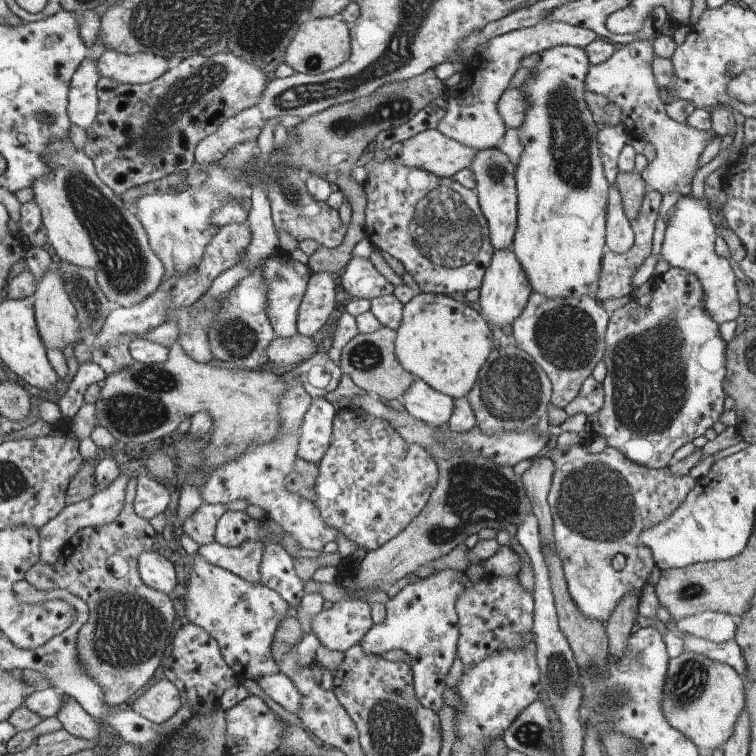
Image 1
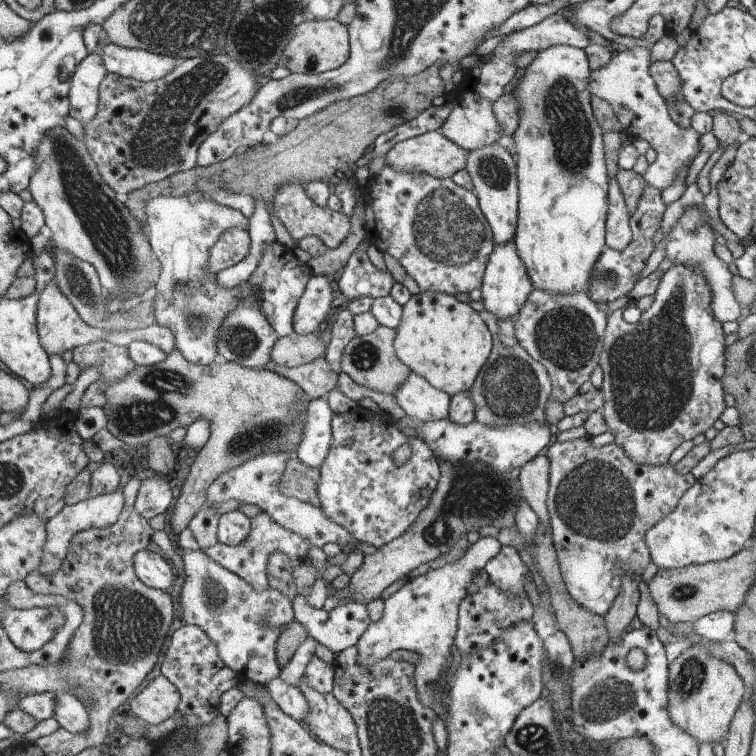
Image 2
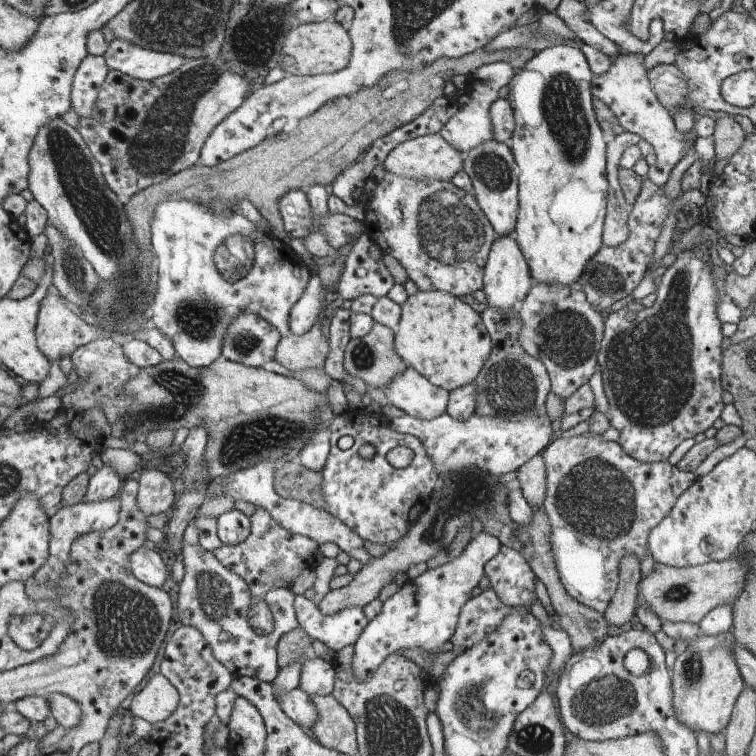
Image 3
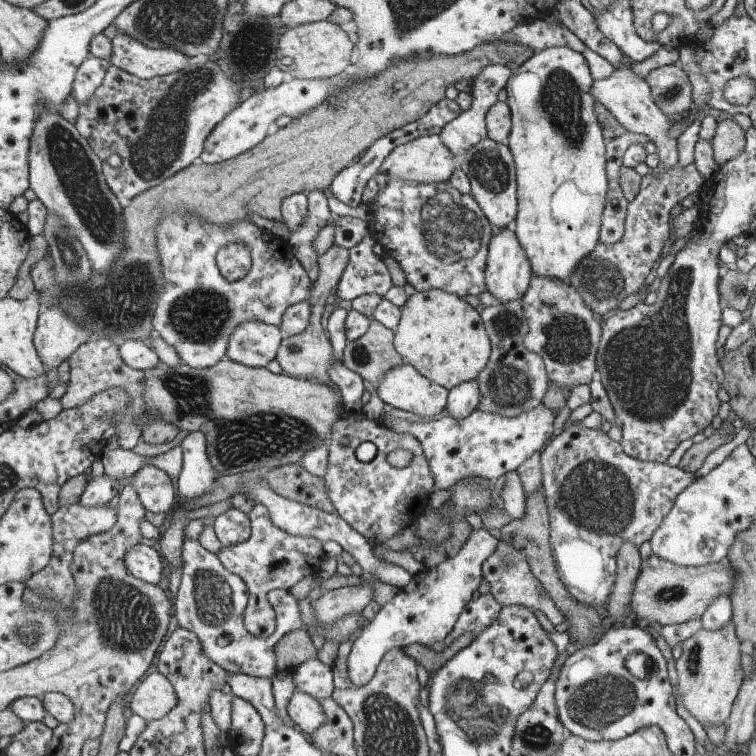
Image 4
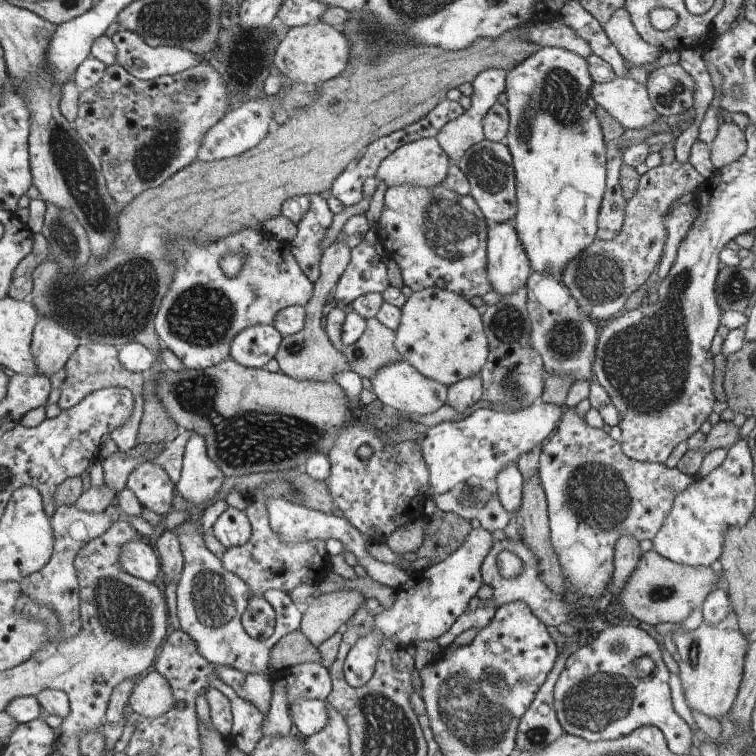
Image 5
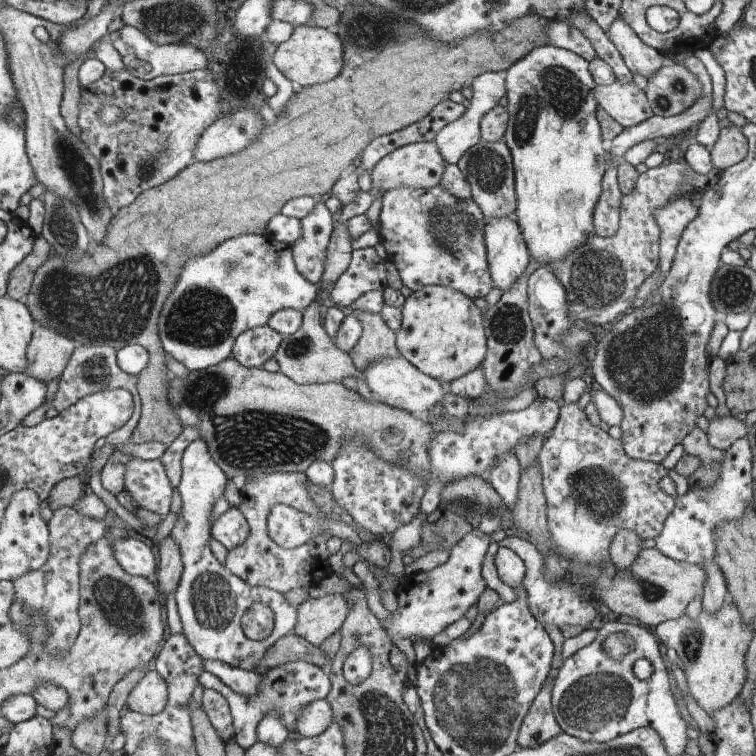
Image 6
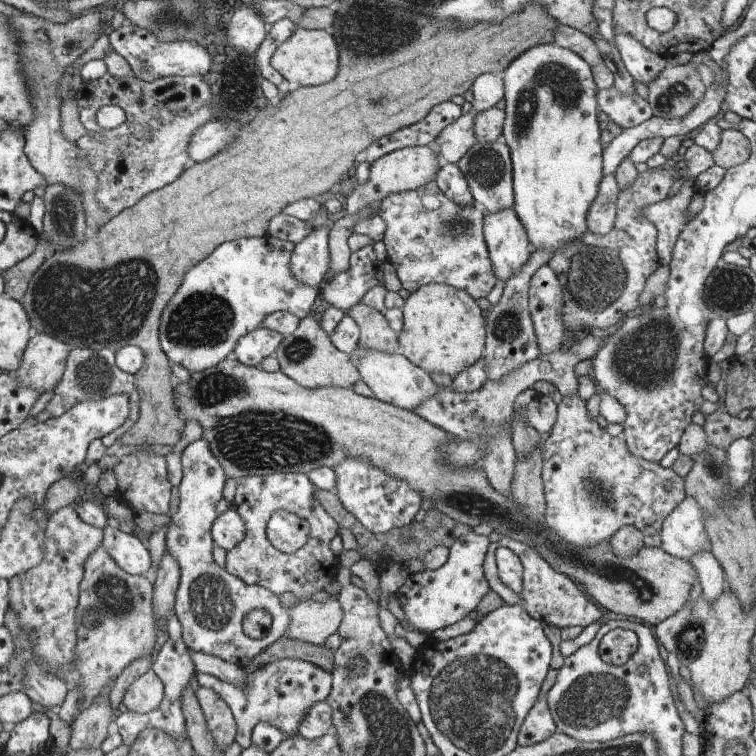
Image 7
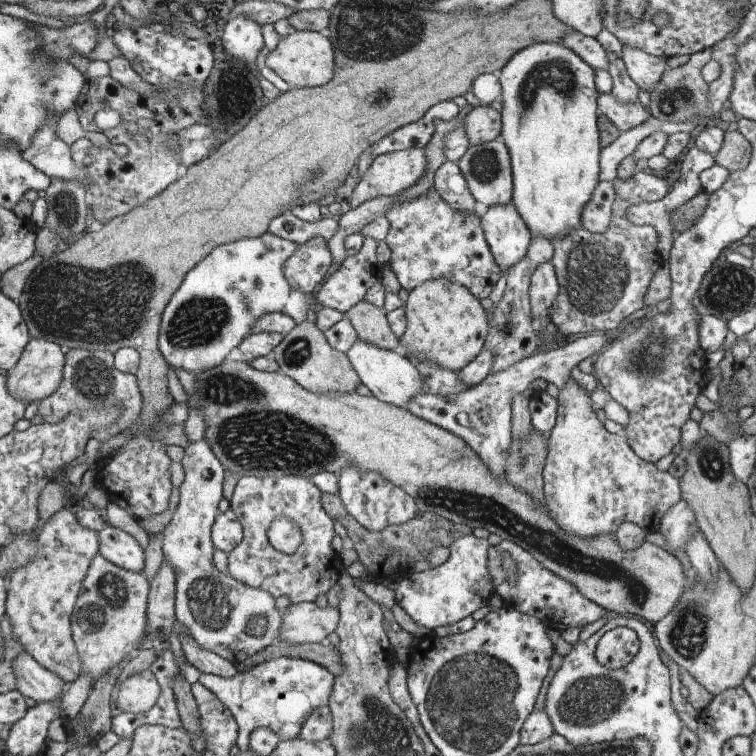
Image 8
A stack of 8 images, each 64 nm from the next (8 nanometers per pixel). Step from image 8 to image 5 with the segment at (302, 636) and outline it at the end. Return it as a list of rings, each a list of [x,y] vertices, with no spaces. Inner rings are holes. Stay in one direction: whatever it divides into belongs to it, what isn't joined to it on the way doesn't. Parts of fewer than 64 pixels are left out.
[[[335,591],[314,598],[302,614],[299,631],[316,647],[344,625],[366,599],[357,591]]]

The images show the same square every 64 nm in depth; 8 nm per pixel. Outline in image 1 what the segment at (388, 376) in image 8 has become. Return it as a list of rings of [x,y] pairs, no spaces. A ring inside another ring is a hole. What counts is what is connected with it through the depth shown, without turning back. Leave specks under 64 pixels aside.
[[[418,377],[402,396],[401,402],[410,416],[433,428],[448,423],[455,408],[454,398],[438,392]]]

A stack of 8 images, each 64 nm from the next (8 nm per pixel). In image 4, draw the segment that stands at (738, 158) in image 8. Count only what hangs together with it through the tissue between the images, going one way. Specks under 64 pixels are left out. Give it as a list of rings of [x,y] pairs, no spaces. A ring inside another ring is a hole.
[[[718,120],[711,145],[714,162],[721,167],[744,150],[745,130],[734,120]]]

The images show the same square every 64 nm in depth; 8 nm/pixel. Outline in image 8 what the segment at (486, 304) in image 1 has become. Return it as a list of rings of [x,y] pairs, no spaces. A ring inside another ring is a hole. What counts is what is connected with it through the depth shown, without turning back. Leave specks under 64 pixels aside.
[[[510,204],[492,206],[480,218],[492,256],[502,274],[518,264],[527,255],[530,232],[518,209]]]

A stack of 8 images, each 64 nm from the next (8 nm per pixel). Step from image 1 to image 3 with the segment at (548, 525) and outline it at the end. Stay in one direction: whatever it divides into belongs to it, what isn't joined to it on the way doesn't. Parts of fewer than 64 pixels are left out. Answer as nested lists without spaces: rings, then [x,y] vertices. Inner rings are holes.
[[[540,454],[533,456],[517,470],[517,478],[520,481],[524,498],[532,507],[542,510],[545,510],[543,502],[547,489],[545,470],[546,465]]]

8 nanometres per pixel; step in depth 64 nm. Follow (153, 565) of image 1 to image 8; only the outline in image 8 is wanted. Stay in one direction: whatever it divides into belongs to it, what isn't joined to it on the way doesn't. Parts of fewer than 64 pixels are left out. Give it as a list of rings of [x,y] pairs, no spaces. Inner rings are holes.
[[[106,525],[98,537],[99,552],[106,560],[128,572],[144,570],[145,552],[133,536],[120,528]]]

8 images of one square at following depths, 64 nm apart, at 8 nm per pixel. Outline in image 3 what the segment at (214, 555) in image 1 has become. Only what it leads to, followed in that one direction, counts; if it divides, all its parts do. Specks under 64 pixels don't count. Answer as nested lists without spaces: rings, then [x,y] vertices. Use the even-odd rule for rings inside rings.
[[[256,507],[250,519],[252,529],[246,540],[237,545],[223,544],[213,553],[226,568],[238,573],[252,588],[250,624],[263,637],[276,628],[272,611],[263,600],[267,592],[278,587],[291,587],[304,568],[315,567],[315,552],[320,548],[310,537],[288,532],[288,529],[279,525],[265,508]]]

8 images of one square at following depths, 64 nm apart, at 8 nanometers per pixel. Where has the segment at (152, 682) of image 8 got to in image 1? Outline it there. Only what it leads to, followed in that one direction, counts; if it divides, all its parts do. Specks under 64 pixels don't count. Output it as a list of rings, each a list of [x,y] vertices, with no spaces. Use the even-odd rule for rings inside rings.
[[[165,677],[140,694],[131,708],[151,723],[160,725],[174,716],[182,704],[179,688]]]

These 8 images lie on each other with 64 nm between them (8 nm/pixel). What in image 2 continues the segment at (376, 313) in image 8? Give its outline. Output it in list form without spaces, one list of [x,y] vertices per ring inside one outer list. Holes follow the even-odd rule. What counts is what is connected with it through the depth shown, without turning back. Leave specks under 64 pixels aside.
[[[379,324],[376,330],[370,334],[356,335],[344,349],[341,370],[346,372],[360,386],[393,395],[393,392],[401,387],[401,384],[405,382],[412,371],[407,364],[399,359],[399,355],[395,351],[396,334],[398,333],[395,329]]]

